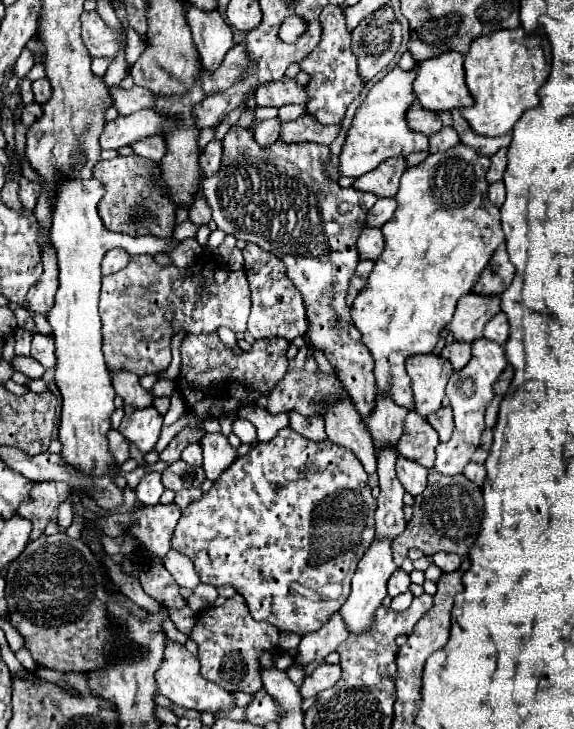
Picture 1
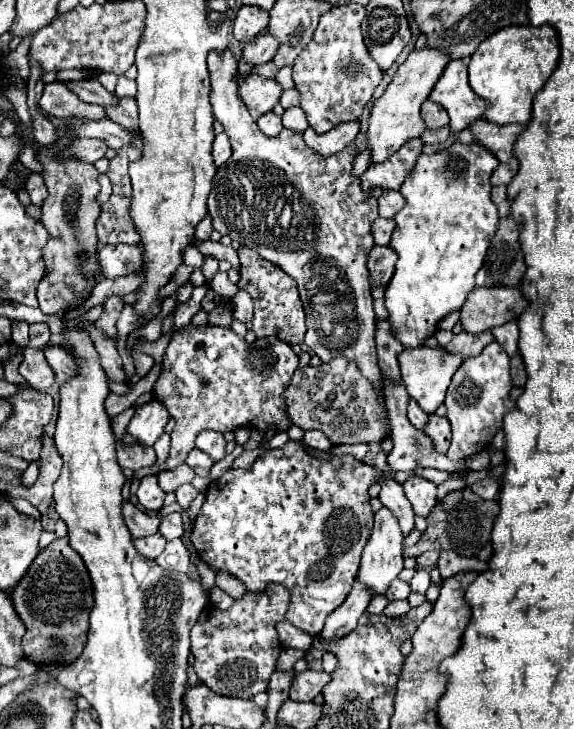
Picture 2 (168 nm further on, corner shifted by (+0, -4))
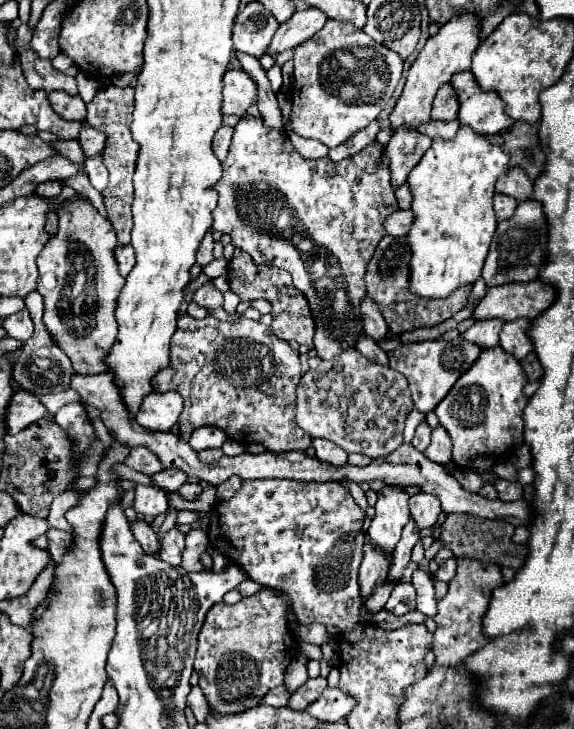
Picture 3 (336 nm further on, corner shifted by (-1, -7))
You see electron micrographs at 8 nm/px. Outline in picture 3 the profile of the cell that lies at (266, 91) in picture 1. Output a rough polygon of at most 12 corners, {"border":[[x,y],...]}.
{"border":[[243,69],[223,75],[223,115],[243,117],[257,99]]}

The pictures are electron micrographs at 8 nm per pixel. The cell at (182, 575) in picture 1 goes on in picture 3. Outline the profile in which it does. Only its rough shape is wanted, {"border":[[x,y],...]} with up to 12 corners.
{"border":[[175,525],[161,539],[159,559],[179,567],[185,535]]}

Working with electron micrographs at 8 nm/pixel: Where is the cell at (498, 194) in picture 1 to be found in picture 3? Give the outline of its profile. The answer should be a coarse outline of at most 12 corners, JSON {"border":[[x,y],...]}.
{"border":[[501,193],[495,195],[495,215],[499,221],[509,219],[517,201]]}

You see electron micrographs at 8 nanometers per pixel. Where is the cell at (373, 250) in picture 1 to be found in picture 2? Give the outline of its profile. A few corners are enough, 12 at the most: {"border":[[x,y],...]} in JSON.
{"border":[[376,218],[372,238],[376,246],[388,246],[394,220]]}

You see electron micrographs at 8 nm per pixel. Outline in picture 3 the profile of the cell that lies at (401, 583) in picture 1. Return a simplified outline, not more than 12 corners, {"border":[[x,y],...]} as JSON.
{"border":[[397,583],[385,605],[393,615],[415,609],[415,587]]}

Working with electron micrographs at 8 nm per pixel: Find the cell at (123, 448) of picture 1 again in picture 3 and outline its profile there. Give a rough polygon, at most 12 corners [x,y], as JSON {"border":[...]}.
{"border":[[133,447],[125,465],[145,475],[163,469],[145,447]]}

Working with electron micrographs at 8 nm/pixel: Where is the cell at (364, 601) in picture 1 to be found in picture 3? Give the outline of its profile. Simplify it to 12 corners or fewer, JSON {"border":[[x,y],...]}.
{"border":[[385,485],[377,495],[367,535],[391,553],[409,521],[403,485]]}

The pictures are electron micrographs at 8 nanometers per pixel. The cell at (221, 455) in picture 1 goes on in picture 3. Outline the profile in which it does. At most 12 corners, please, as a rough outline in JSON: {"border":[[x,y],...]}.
{"border":[[197,427],[187,443],[195,451],[221,447],[219,427]]}

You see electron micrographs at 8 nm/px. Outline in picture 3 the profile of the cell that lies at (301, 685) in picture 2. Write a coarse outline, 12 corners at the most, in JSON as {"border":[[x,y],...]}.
{"border":[[323,677],[307,679],[289,699],[303,711],[327,687]]}

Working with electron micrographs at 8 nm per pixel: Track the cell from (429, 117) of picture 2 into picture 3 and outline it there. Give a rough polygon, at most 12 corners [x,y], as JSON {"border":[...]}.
{"border":[[451,83],[437,91],[431,117],[453,121],[459,113],[457,93]]}

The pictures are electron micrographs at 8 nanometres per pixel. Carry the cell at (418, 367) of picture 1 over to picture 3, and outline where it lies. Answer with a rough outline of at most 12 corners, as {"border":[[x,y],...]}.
{"border":[[419,341],[389,353],[429,413],[481,355],[465,341]]}

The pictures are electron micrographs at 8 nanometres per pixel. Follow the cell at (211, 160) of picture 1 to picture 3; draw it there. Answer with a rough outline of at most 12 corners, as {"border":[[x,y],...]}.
{"border":[[221,127],[213,137],[213,153],[223,161],[229,153],[233,127]]}

